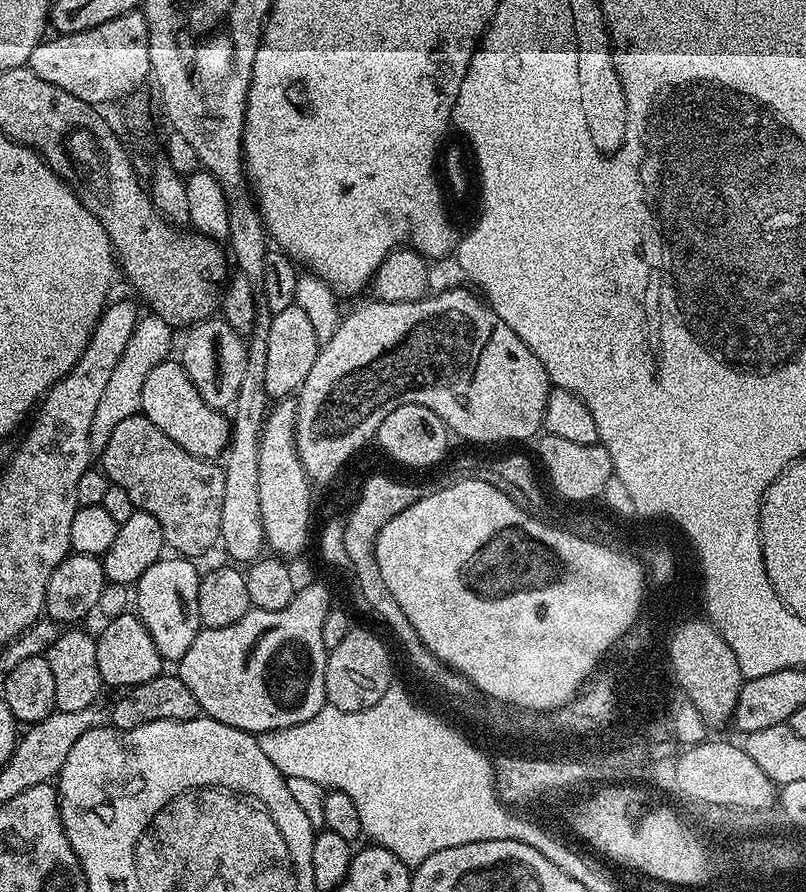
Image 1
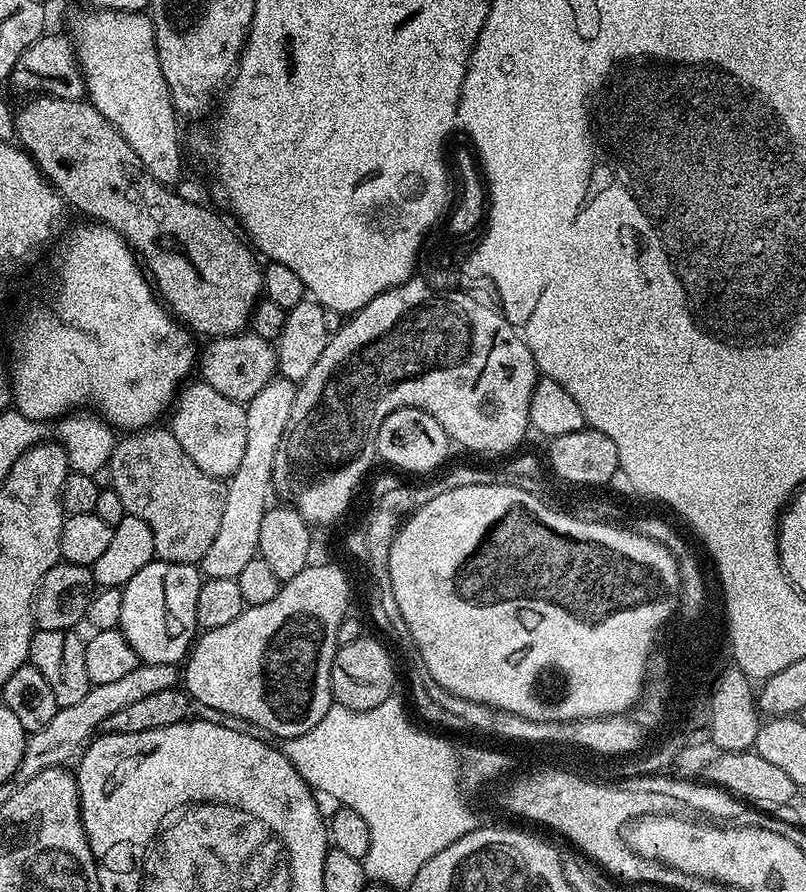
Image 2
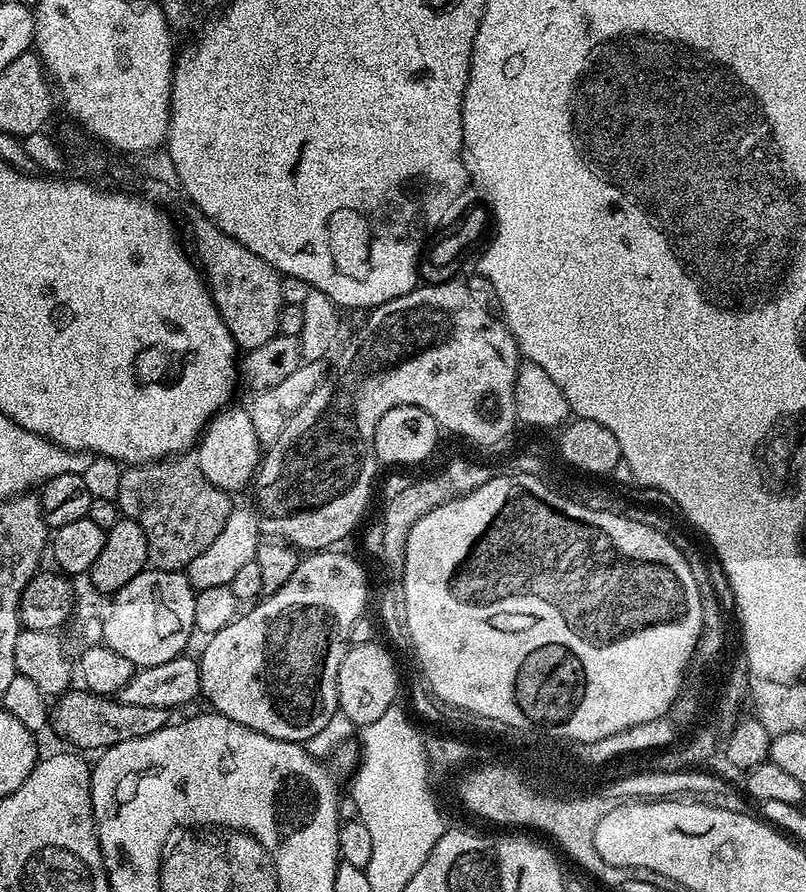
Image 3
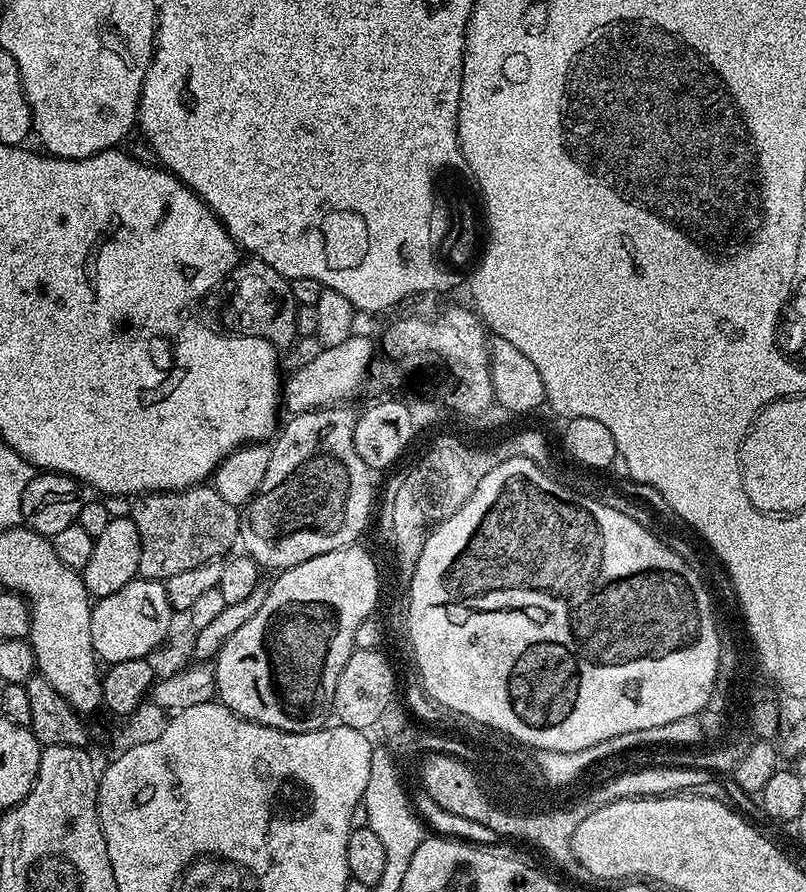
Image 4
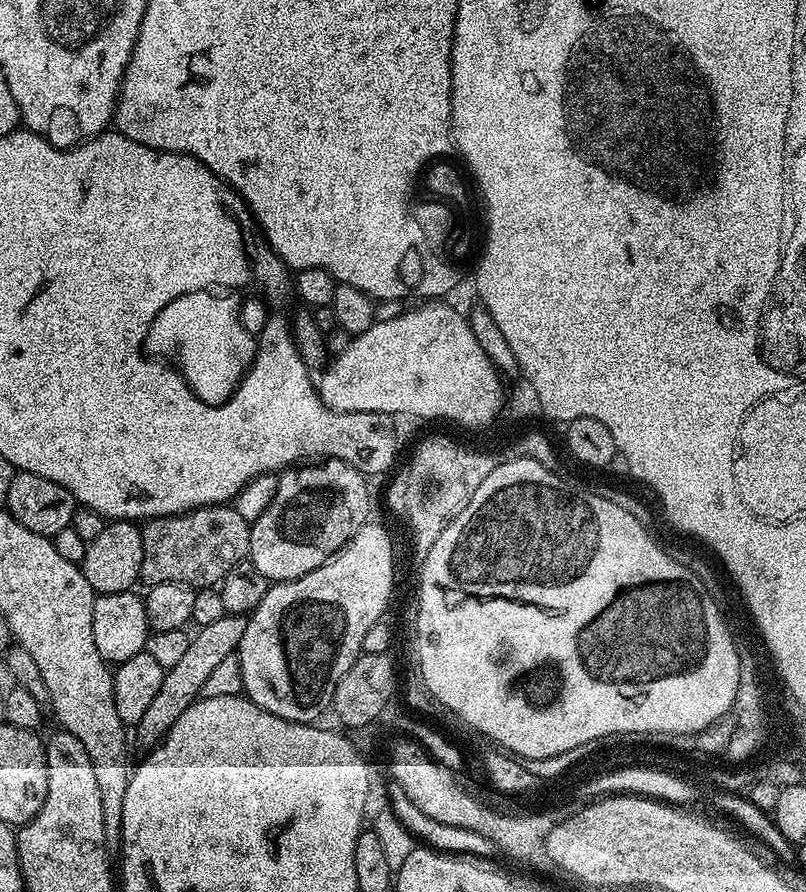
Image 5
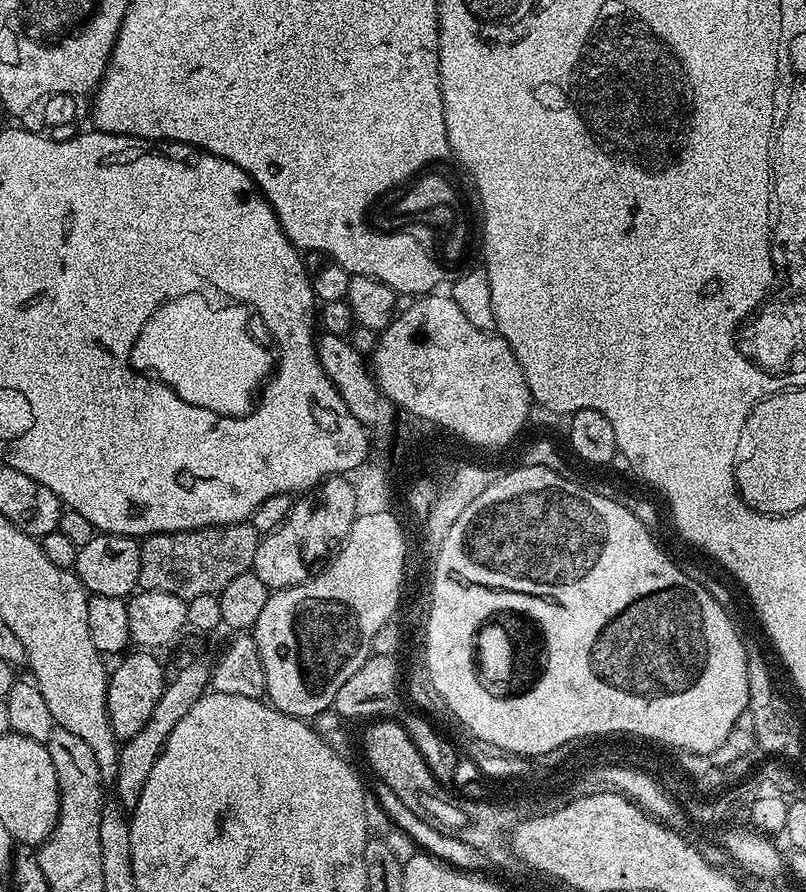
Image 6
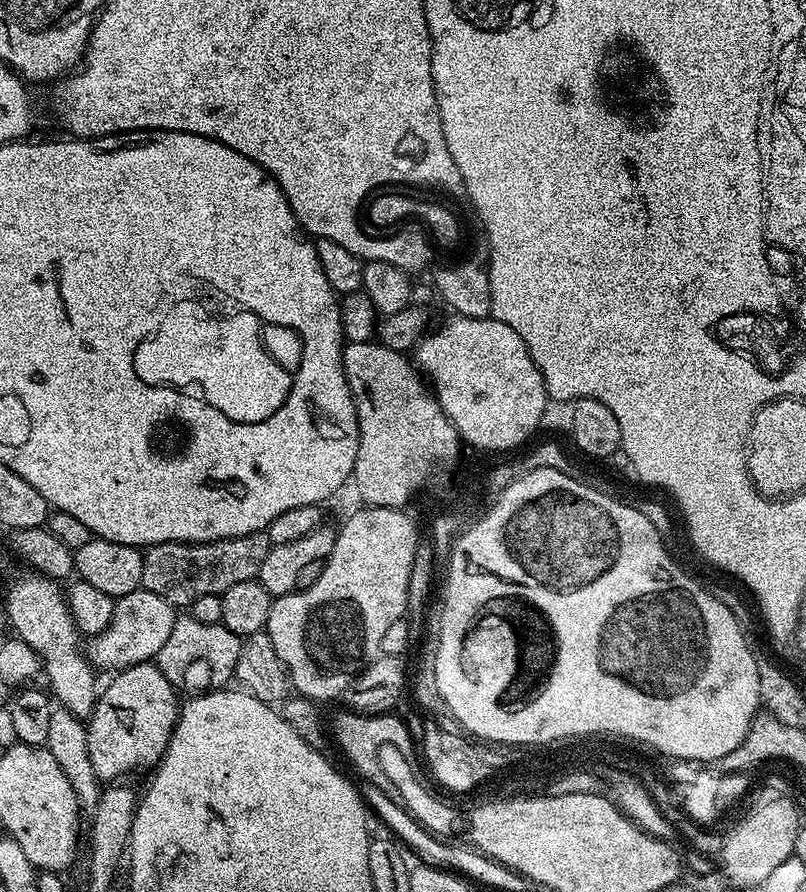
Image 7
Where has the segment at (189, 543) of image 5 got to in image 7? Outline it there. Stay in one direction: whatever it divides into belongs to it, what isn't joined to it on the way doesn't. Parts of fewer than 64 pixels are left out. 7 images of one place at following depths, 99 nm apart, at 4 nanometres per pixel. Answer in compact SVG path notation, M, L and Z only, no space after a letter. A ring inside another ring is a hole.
M267 531L229 540L211 540L208 544L154 544L144 552L140 587L158 594L158 598L166 598L166 602L170 602L173 608L184 610L198 602L198 598L206 598L206 594L223 596L226 590L230 590L230 586L257 579L262 570L262 562L266 562L266 554L270 554L273 547L274 542L268 537Z

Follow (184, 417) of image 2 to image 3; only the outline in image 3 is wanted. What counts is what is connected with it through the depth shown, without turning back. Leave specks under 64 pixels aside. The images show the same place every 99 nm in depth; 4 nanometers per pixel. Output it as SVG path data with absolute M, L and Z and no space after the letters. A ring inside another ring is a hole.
M229 406L213 416L212 423L208 425L195 449L194 459L210 483L224 492L237 494L247 484L251 485L260 470L262 459L262 445L258 434L254 434L251 411L247 407Z

